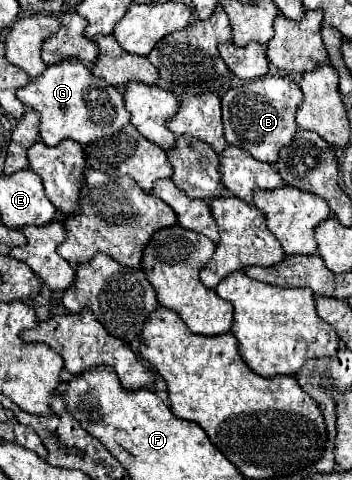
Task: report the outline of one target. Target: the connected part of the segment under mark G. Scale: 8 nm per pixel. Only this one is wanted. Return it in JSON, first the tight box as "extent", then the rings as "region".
{"extent":[17,59,131,147],"region":[[[65,59],[63,63],[47,67],[39,79],[35,77],[29,81],[27,87],[19,89],[17,97],[23,105],[33,107],[41,113],[41,139],[49,147],[59,145],[59,141],[63,141],[63,139],[73,139],[81,145],[89,145],[89,143],[95,143],[97,139],[119,133],[121,129],[125,129],[131,123],[131,113],[125,109],[123,93],[119,89],[107,85],[105,81],[99,81],[99,77],[95,77],[91,73],[91,69],[79,59]]]}

